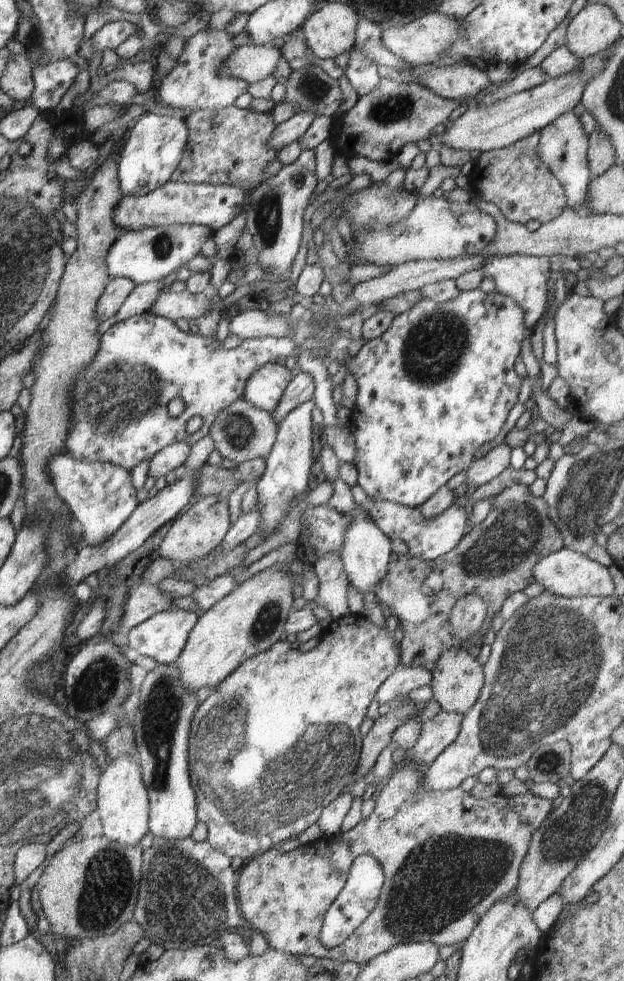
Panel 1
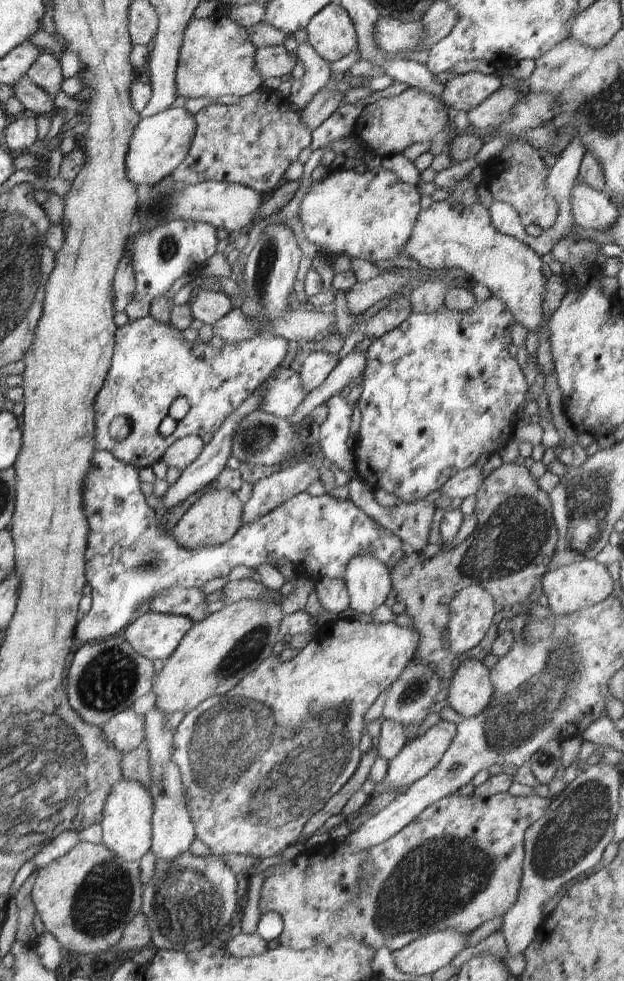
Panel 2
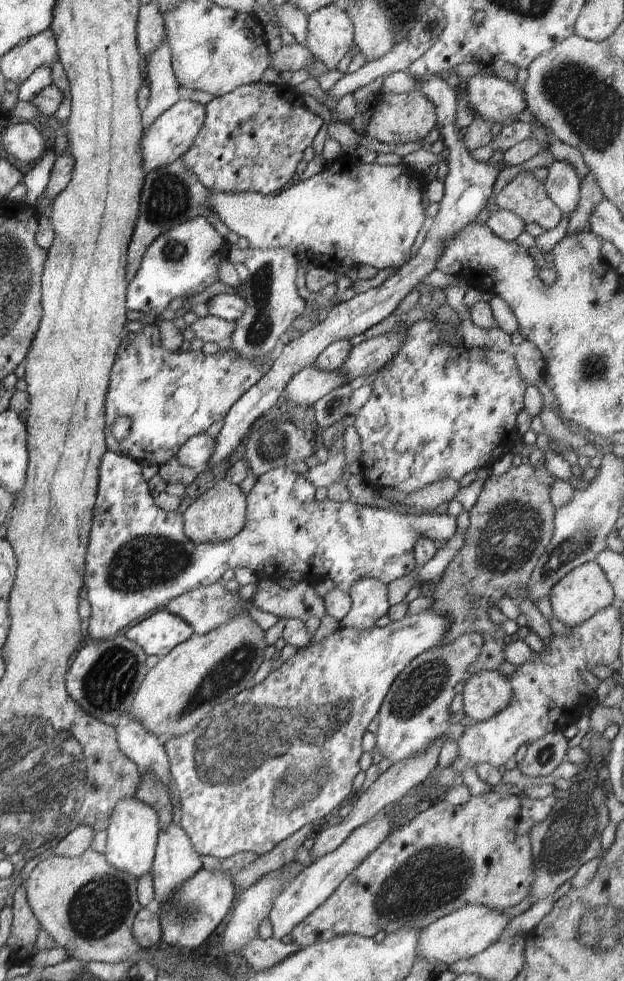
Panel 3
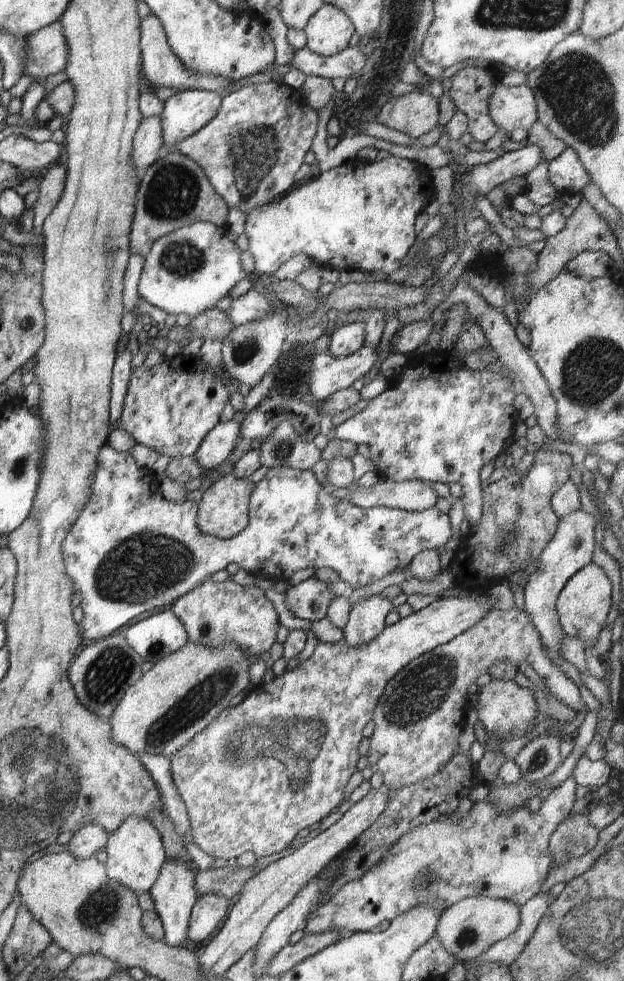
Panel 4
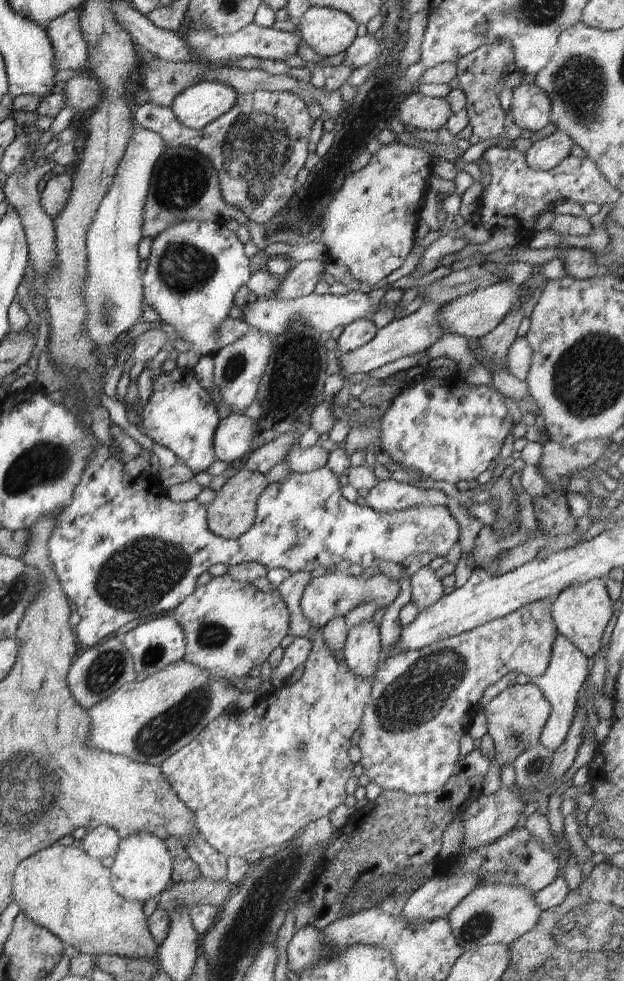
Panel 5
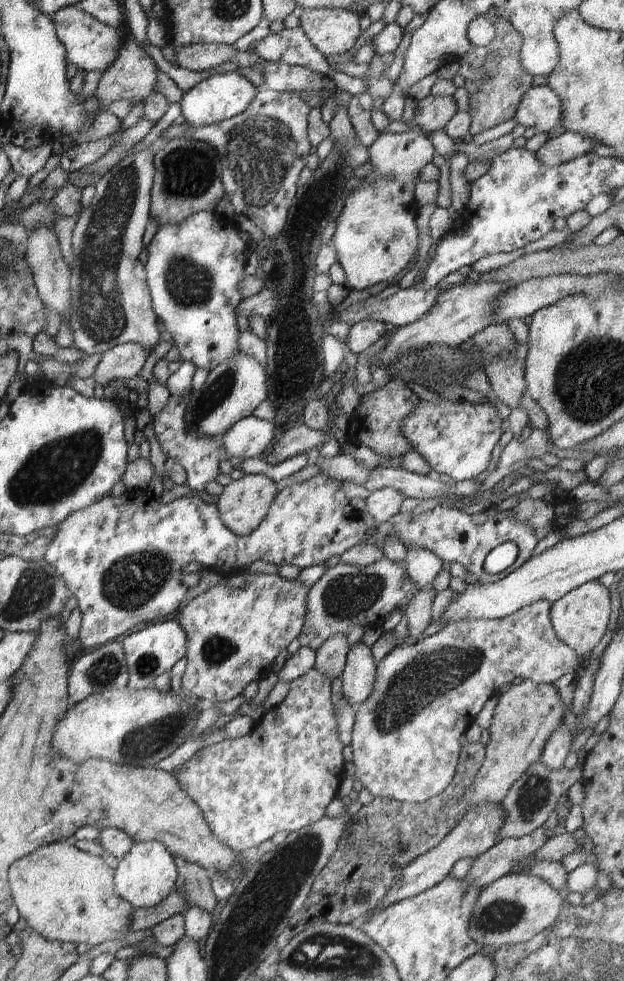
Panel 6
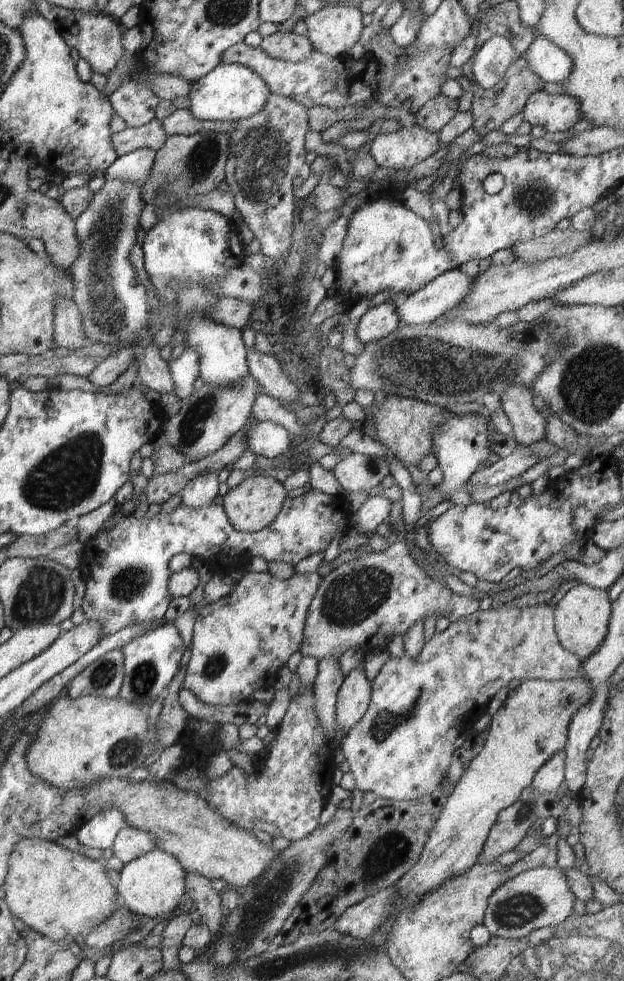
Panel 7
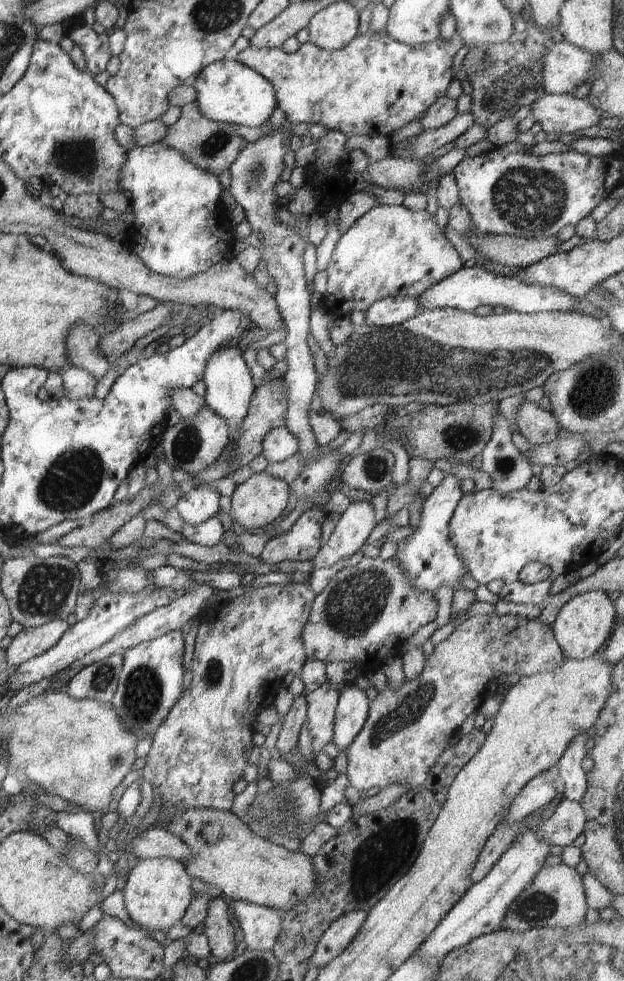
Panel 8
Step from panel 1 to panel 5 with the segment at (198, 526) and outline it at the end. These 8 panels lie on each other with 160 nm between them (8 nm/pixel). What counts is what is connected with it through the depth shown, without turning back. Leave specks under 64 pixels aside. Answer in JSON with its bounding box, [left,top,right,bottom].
[207,469,270,539]

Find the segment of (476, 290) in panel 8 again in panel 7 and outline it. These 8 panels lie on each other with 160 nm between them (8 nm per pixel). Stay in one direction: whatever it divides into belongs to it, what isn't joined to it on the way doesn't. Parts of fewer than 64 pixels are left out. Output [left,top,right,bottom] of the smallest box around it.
[396,268,474,326]

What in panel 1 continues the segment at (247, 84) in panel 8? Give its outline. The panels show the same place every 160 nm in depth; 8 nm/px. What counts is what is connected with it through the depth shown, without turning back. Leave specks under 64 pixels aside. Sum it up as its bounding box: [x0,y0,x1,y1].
[117,112,188,196]

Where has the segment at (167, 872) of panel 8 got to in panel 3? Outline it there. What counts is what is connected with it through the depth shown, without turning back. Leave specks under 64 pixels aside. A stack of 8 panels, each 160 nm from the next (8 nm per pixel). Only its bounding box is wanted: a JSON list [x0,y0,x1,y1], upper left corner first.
[103,797,160,880]

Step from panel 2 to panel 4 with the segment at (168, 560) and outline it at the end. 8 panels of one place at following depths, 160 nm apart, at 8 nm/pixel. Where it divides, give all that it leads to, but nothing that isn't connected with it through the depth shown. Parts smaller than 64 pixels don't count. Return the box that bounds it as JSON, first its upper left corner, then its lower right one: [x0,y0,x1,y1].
[62,443,452,639]

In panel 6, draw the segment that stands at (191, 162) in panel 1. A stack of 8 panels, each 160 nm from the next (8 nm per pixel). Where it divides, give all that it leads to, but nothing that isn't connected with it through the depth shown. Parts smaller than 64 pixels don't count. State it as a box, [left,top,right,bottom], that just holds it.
[161,89,311,238]

